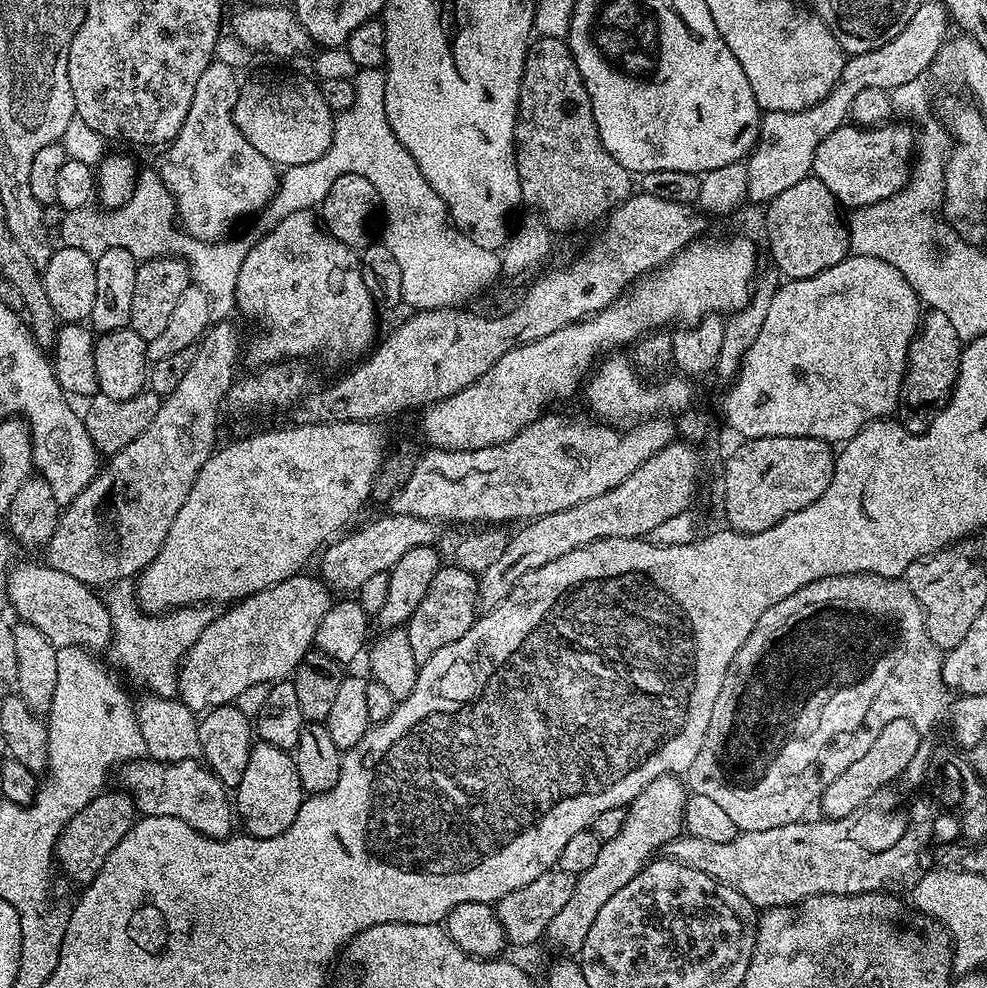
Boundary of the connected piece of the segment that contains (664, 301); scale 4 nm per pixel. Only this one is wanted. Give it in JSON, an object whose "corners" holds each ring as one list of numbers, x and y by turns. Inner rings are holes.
{"corners":[[732,236,729,240,708,239,692,241,667,264,655,269,651,274,641,276,601,312,587,316,585,320,578,320,575,324,566,324,534,342,526,342,512,348,506,354,502,354,502,358,498,358,498,362,494,362,494,366,490,366,490,370,486,370,486,374,482,374,482,378,478,378,474,384,466,386,450,398,427,405,422,412,424,417,420,420,420,428,424,431,425,438,432,443,429,445,433,449,444,448,448,452,482,450,486,446,498,446,540,419,547,409,544,408,547,404,552,404,555,400,564,400,567,396,574,395,579,388,581,391,586,377,593,371,597,361,605,354,619,349,616,348,619,344,631,345,641,336,665,326,675,325,677,322,695,322,704,316,731,314,746,307,758,276,755,246,744,236]]}

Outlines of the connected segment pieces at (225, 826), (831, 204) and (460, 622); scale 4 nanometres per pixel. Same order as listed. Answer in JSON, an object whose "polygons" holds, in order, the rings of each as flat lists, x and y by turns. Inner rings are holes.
{"polygons":[[[145,758,129,763,125,768,128,769,124,772,123,787,144,816,178,818,186,822,186,826,215,840,227,840,233,835,234,804,229,789,197,759,183,760,177,764,160,764,157,760]],[[815,175,807,176,802,182,790,186,778,198,769,200,766,205,768,213,764,216,764,228,768,231,768,252,776,262,775,271,788,280,814,278,814,274,822,274,822,270,830,270,830,266,838,266,838,262,850,255,848,247,848,226,842,213,841,205,836,203,834,194,822,186]],[[441,566,438,574,434,574,434,582,430,582,430,590,422,597,418,610,408,619,406,625,410,634,410,647,414,650,414,658,425,661,430,654,438,654,442,646,450,646,450,642,458,642,466,630,478,619,478,586,477,573,467,572,455,566]]]}

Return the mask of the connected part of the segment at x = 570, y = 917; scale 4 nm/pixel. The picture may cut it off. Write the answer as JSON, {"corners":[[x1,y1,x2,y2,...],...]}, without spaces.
{"corners":[[679,775,660,776,650,786,646,786,626,808,626,822,622,822,622,830,614,834,614,838,603,841,598,850,598,862,590,866,581,876,575,877,574,894,570,894,566,906,550,922,546,933,547,943,561,948,561,953,578,954,582,950,582,942,586,942,586,934,594,918,598,918,598,910,633,880,644,869,645,864,653,859,675,836,685,831,684,811,689,793,686,784]]}

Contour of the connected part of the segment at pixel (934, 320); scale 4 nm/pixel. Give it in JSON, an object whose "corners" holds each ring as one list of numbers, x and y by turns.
{"corners":[[925,311,920,331,912,339,908,351,908,368,900,383,898,416,909,432,924,431,932,417,948,403,952,390,956,387,961,351,962,341,950,318,946,318,946,314,941,312]]}

